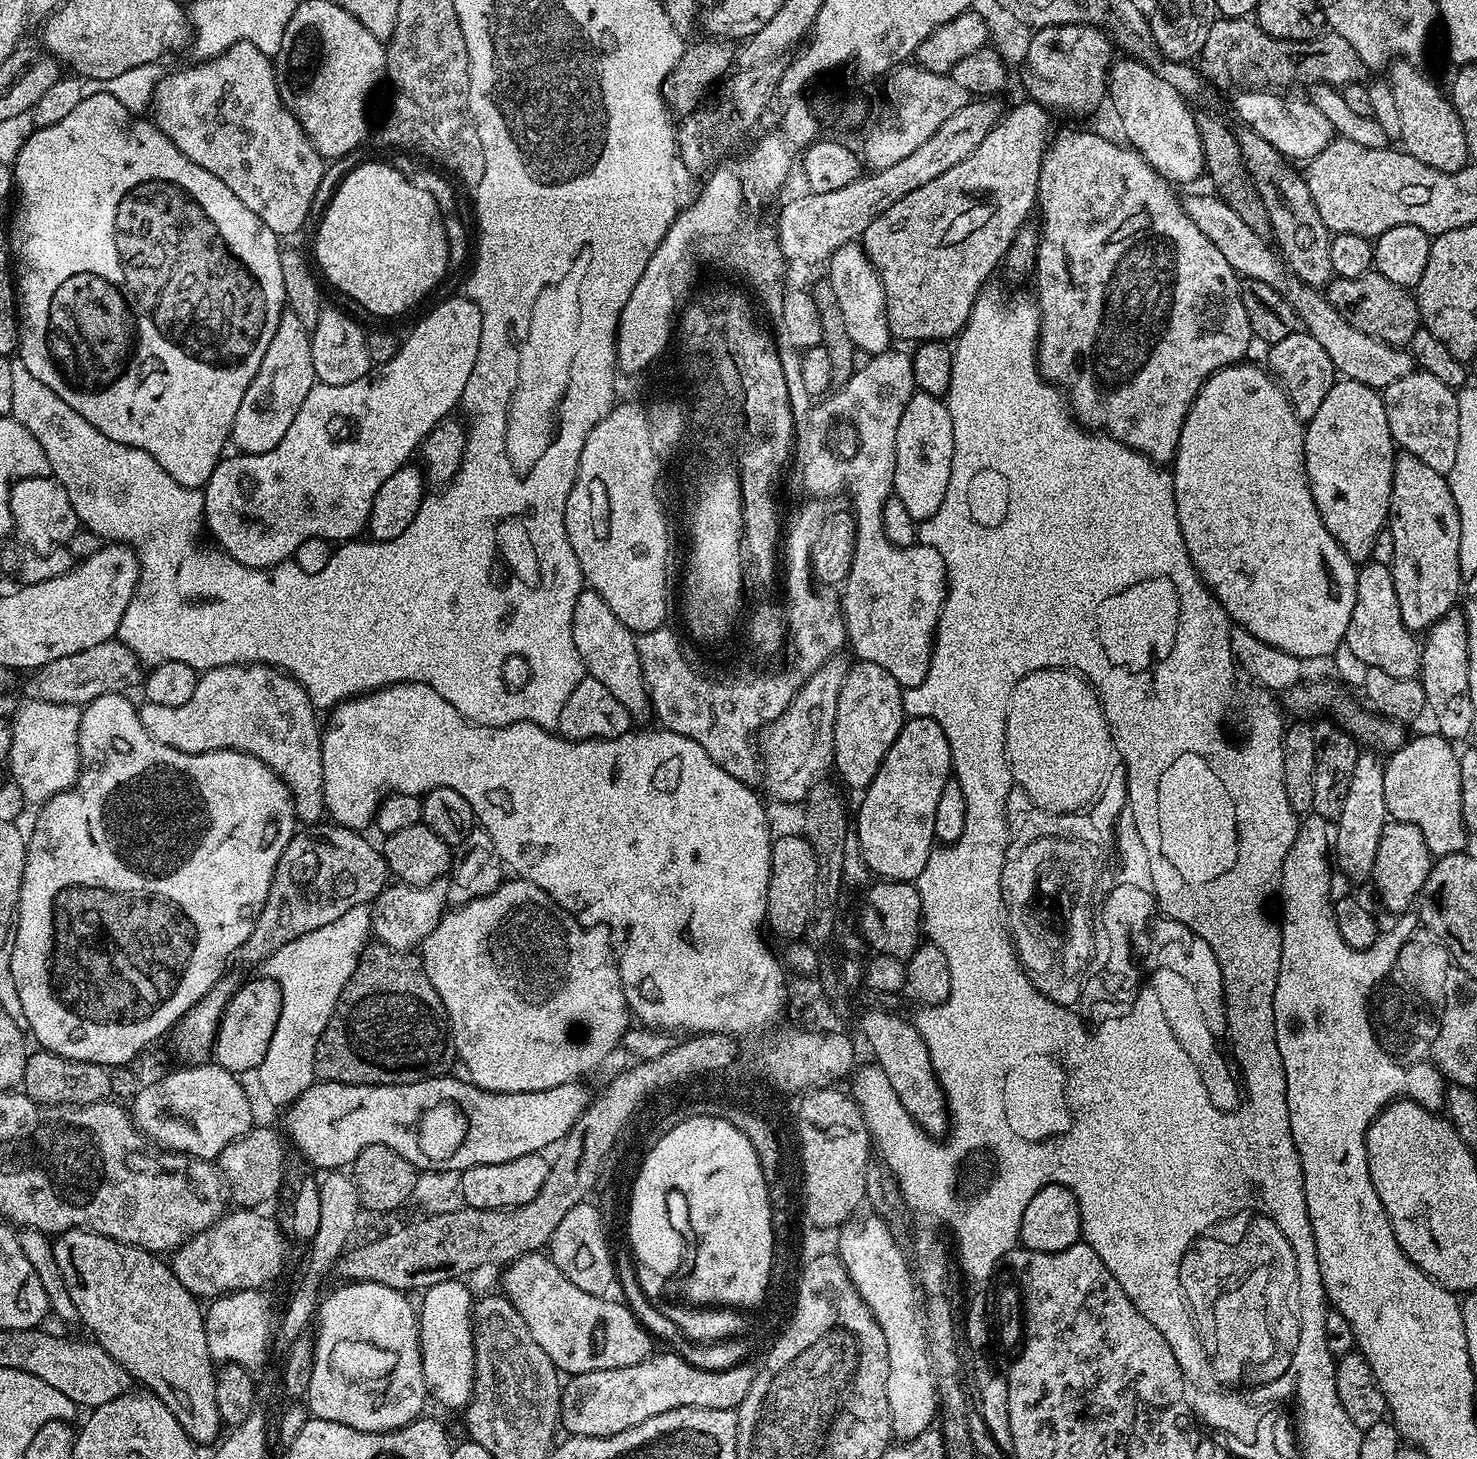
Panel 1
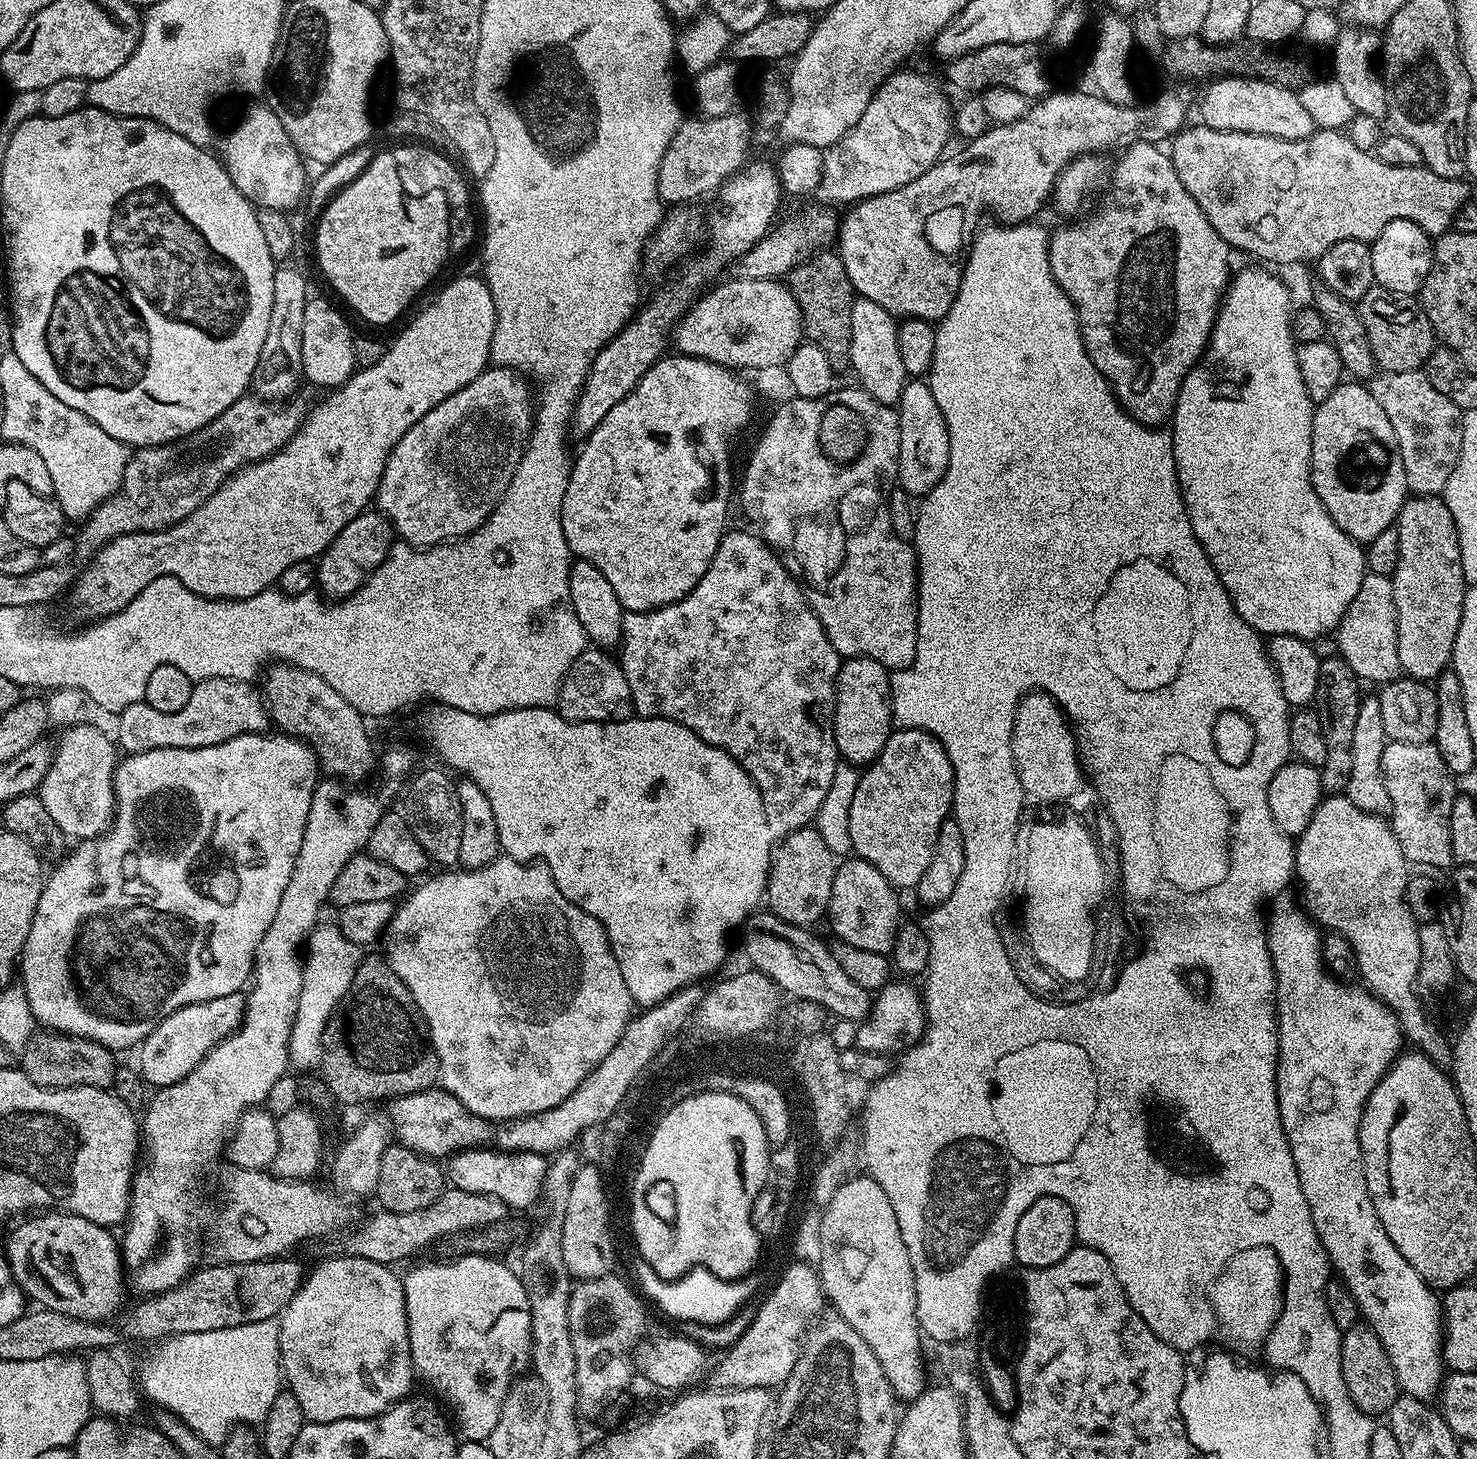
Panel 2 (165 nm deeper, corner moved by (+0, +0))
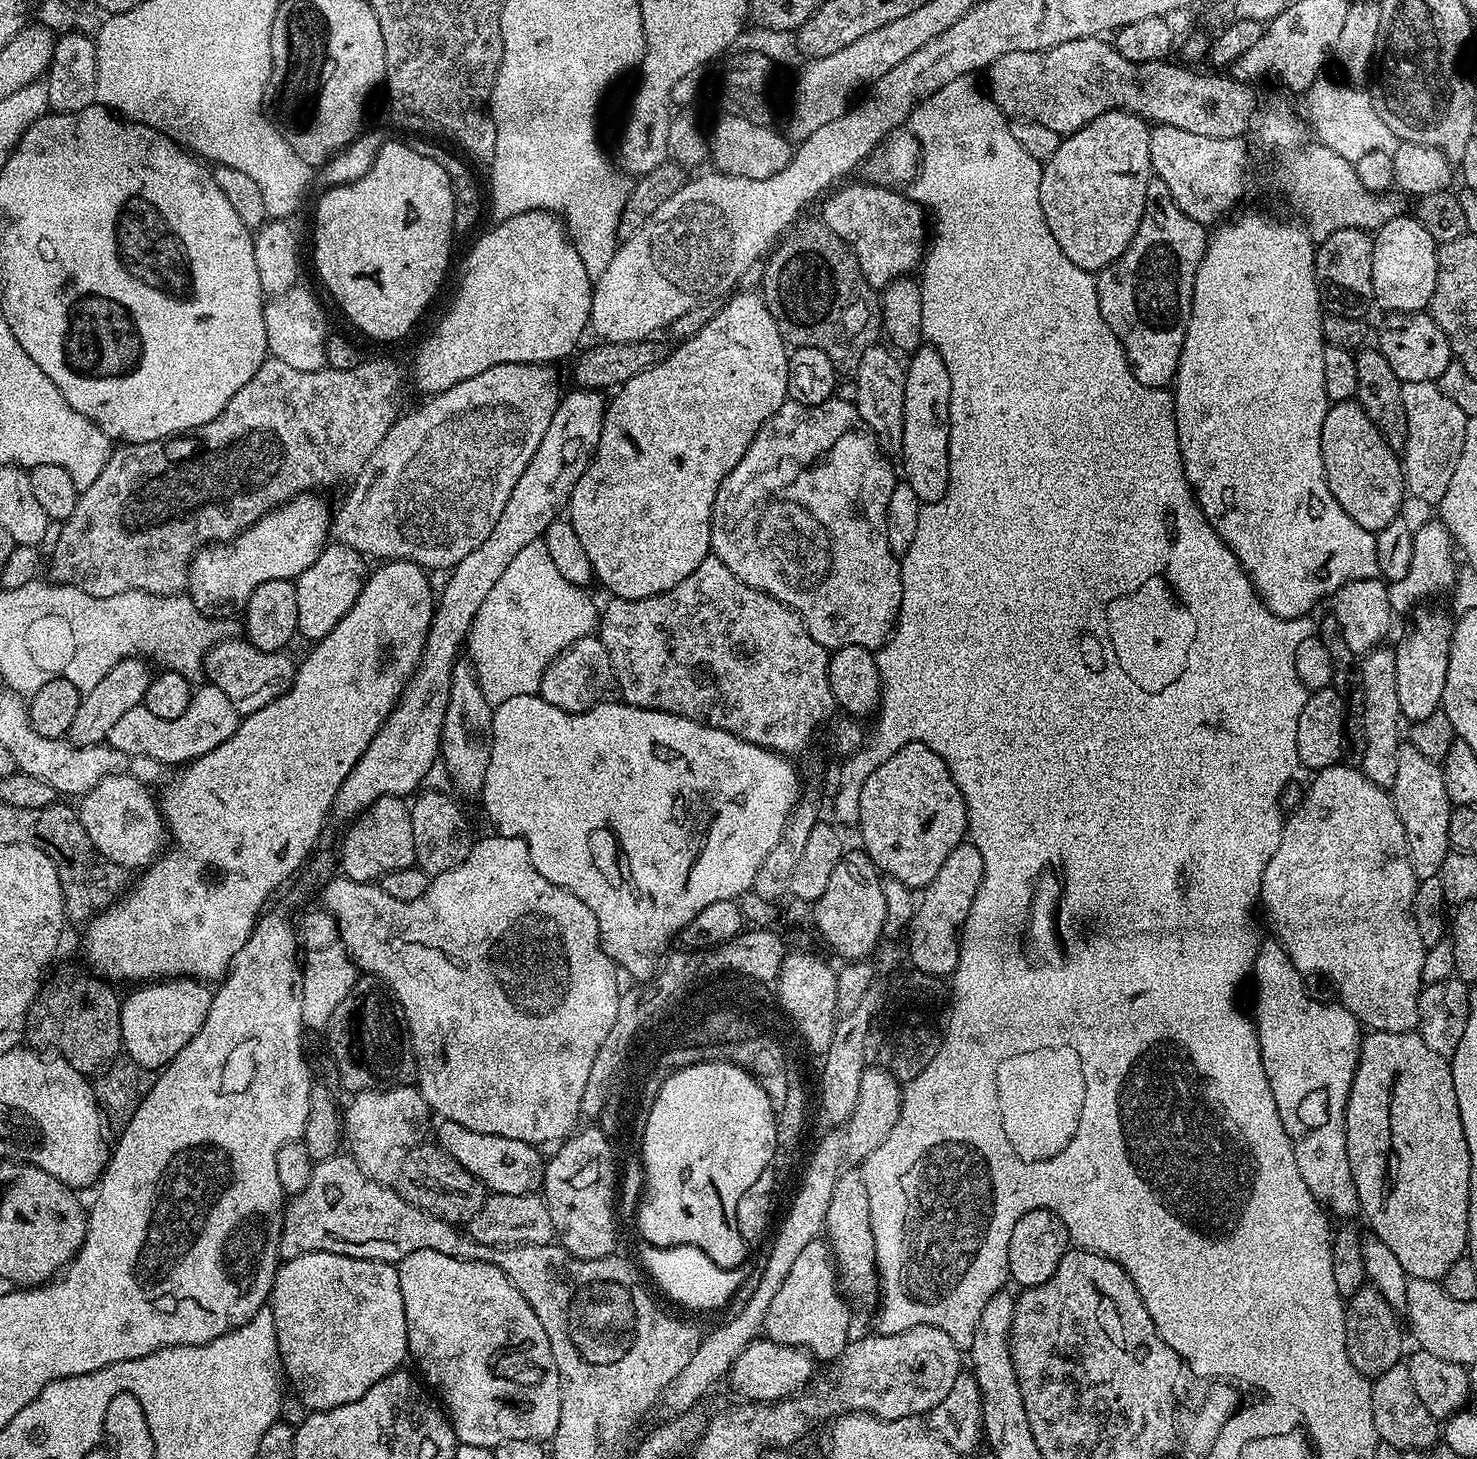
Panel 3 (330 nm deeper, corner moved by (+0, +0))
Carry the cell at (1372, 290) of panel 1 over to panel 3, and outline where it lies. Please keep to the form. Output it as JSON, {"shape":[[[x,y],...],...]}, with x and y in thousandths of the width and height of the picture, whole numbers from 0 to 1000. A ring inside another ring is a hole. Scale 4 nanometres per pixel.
{"shape":[[[966,213],[963,214],[947,214],[939,217],[940,220],[934,225],[934,234],[933,238],[934,242],[938,245],[938,248],[941,248],[941,254],[944,254],[944,256],[947,256],[949,262],[972,262],[974,261],[976,254],[979,254],[979,251],[984,249],[984,245],[983,238],[979,232],[979,229],[976,229],[974,223],[970,220],[969,216]]]}

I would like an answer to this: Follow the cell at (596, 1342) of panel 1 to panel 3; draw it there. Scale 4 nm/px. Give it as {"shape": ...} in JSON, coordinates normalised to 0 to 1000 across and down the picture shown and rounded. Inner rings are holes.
{"shape":[[[513,917],[500,928],[492,941],[492,945],[496,945],[496,951],[506,961],[525,961],[533,960],[542,953],[548,951],[551,932],[543,924],[527,921],[519,917]]]}

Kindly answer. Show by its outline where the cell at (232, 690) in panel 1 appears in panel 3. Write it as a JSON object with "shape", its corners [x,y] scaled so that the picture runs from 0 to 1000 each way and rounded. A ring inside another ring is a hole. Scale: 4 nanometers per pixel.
{"shape":[[[140,467],[136,469],[136,472],[135,469],[131,474],[129,484],[126,484],[126,487],[121,489],[121,492],[107,492],[96,484],[85,487],[85,489],[83,489],[83,492],[80,492],[80,496],[74,500],[72,508],[73,512],[80,514],[85,520],[98,518],[104,520],[109,525],[124,525],[150,511],[150,509],[153,509],[153,506],[158,503],[164,491],[158,487],[156,478],[153,478],[153,476],[148,473],[148,470]]]}

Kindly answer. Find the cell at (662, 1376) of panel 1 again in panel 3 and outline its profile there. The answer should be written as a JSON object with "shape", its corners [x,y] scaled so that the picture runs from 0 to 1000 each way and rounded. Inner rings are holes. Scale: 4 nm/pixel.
{"shape":[[[554,849],[541,858],[541,864],[535,868],[535,873],[532,873],[527,887],[522,890],[521,898],[519,898],[517,915],[527,921],[543,924],[553,933],[565,934],[573,925],[575,918],[574,912],[577,910],[577,902],[574,900],[573,893],[575,892],[567,877],[563,856]]]}

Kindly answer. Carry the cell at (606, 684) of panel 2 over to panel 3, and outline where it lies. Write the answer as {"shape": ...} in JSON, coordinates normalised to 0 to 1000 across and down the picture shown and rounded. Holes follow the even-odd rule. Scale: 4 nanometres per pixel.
{"shape":[[[406,435],[394,437],[379,448],[367,462],[364,476],[378,484],[378,487],[384,488],[396,488],[406,483],[416,480],[420,477],[418,465],[416,462],[413,448],[410,448],[410,443],[408,443]]]}

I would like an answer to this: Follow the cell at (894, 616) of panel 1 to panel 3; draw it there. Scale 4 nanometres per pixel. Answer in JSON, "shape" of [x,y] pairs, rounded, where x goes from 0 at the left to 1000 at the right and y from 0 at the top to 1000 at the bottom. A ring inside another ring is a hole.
{"shape":[[[564,273],[548,280],[544,277],[531,276],[513,295],[505,311],[502,311],[502,317],[500,317],[500,319],[492,325],[489,333],[486,333],[481,361],[481,380],[485,381],[492,391],[494,391],[494,393],[500,396],[505,402],[513,403],[537,417],[544,424],[548,437],[558,444],[565,446],[570,443],[584,443],[592,446],[597,443],[607,430],[607,422],[611,413],[609,384],[603,377],[603,371],[600,369],[600,344],[603,344],[603,339],[608,331],[607,324],[607,326],[604,324],[601,315],[602,313],[597,309],[593,298],[586,292],[585,287],[575,275]]]}

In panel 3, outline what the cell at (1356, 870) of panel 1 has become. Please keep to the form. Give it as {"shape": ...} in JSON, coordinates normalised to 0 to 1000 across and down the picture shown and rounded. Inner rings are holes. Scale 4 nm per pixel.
{"shape":[[[935,443],[923,450],[921,455],[921,472],[923,474],[923,516],[920,527],[923,530],[930,539],[938,541],[942,541],[944,539],[944,533],[947,533],[947,514],[949,509],[949,491],[948,490],[948,482],[947,481],[947,459],[945,459],[945,448],[942,443]]]}

